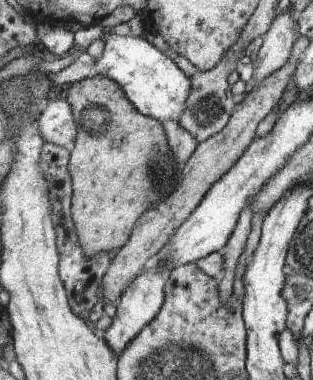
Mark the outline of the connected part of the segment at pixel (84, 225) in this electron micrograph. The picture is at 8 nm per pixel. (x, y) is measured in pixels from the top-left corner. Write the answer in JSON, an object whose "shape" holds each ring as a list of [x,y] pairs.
{"shape":[[[95,74],[93,77],[74,83],[68,91],[67,101],[72,105],[74,118],[79,125],[78,138],[70,152],[70,172],[74,179],[72,215],[81,249],[90,258],[101,251],[120,250],[127,244],[139,217],[172,192],[171,188],[175,186],[180,168],[169,152],[170,145],[165,124],[141,113],[127,97],[125,90],[110,77]]]}

